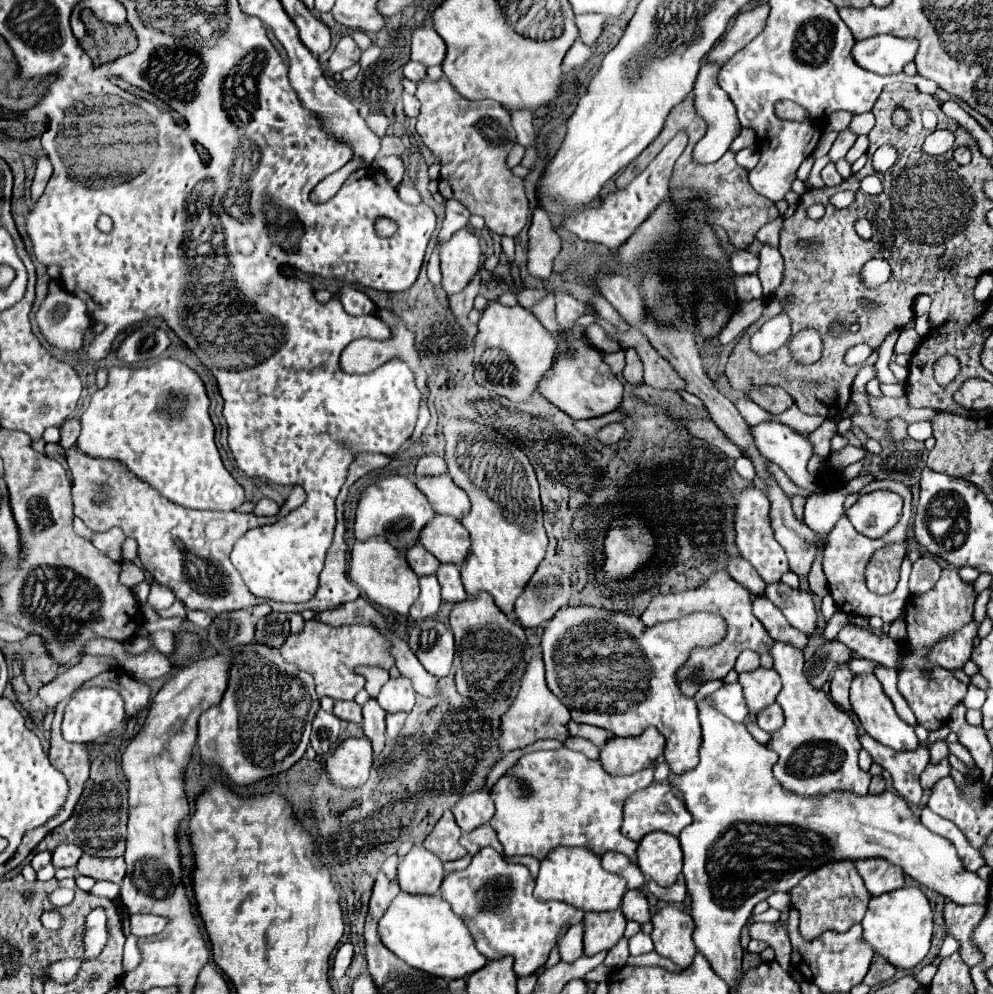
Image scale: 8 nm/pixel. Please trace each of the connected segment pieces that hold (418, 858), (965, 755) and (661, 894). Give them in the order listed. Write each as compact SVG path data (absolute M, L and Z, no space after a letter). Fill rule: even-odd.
M421 845L413 847L399 861L397 879L399 879L401 891L435 895L439 891L443 877L445 877L443 861Z
M959 742L956 743L948 743L948 748L950 754L957 756L961 761L967 763L967 765L975 765L973 758L969 751L963 747Z
M683 875L675 881L675 885L671 887L653 887L653 881L647 883L647 889L661 901L667 901L667 903L681 903L685 899L685 893L687 893L687 885L685 885L685 879Z

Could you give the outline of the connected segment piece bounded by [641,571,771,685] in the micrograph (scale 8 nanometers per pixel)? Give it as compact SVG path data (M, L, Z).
M717 571L717 573L713 573L713 577L707 579L707 583L703 587L683 591L683 593L659 594L653 597L649 607L643 611L641 621L645 627L649 627L649 625L663 623L663 621L679 619L691 611L713 611L713 613L719 613L723 619L727 619L727 637L711 649L695 649L691 653L691 657L687 659L687 663L677 671L679 683L695 677L697 685L705 685L707 681L725 677L733 669L735 659L739 657L739 653L743 649L751 649L759 655L767 653L767 643L771 643L771 637L763 629L763 625L757 621L757 617L753 617L751 603L753 603L751 595L747 595L747 591L735 579L731 579L731 575L727 571Z

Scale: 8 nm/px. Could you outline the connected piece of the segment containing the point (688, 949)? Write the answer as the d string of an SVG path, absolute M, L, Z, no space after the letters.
M663 907L653 917L651 939L661 957L671 959L679 967L689 967L697 949L693 943L693 917L679 907Z

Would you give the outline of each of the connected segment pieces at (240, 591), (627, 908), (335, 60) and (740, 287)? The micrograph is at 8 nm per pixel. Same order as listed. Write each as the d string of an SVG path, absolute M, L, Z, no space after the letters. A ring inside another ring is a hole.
M72 447L66 450L67 463L72 475L72 499L75 503L75 515L93 531L101 533L101 531L109 531L113 527L123 529L123 533L131 539L137 541L137 555L139 561L143 563L143 567L149 571L149 575L153 577L153 581L159 581L159 585L171 589L175 593L175 597L179 601L183 601L183 605L187 609L201 609L207 611L211 615L219 615L225 611L237 611L237 609L247 609L247 607L255 607L261 603L261 599L257 599L243 583L239 571L233 567L233 563L229 563L229 553L235 545L235 541L251 527L255 525L263 525L263 523L271 523L281 515L287 515L289 511L293 511L295 507L301 505L301 501L305 499L305 491L301 487L295 487L291 491L291 495L287 497L287 501L281 505L281 513L275 517L255 517L253 513L237 513L237 511L193 511L193 509L185 509L181 505L171 503L169 499L161 497L159 491L155 491L149 483L141 481L137 475L133 475L121 461L115 459L93 458L84 452ZM97 483L105 483L109 485L109 501L107 505L93 505L91 495L93 495L93 487Z
M633 889L633 891L627 891L623 895L623 901L621 901L621 911L627 919L631 921L637 921L639 925L647 923L651 917L649 917L649 905L647 905L647 897L643 891L639 889Z
M345 35L329 59L329 71L341 73L341 71L349 69L353 63L357 63L359 57L361 57L361 49L355 45L355 41L349 35Z
M735 275L735 297L737 301L763 299L763 287L757 275Z

